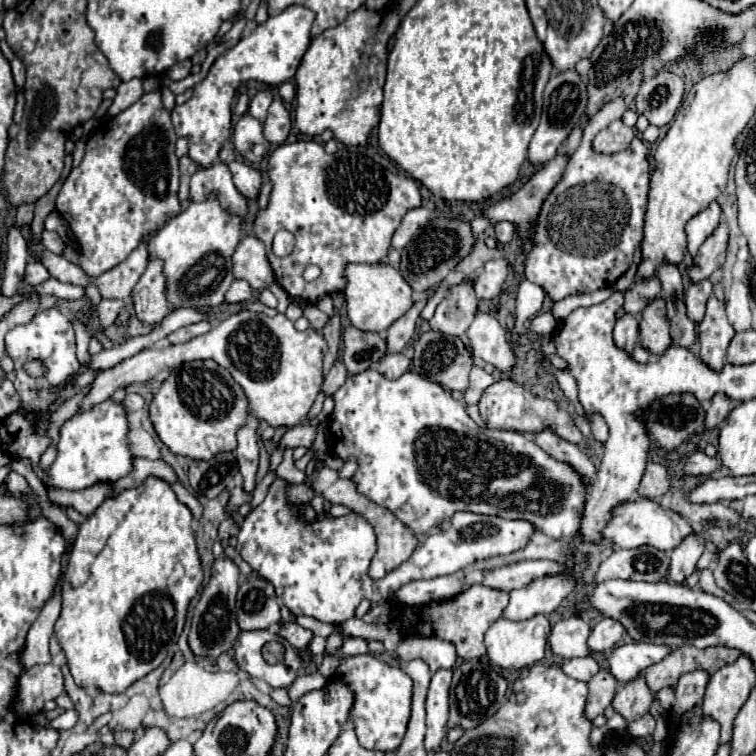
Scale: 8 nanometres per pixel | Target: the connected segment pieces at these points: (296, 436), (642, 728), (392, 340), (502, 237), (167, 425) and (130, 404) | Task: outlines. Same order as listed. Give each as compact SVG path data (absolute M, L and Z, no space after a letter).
M297 425L297 427L287 429L287 431L283 433L283 437L281 437L277 449L279 449L279 451L285 451L285 449L295 449L295 447L299 447L299 445L311 447L313 439L315 439L315 427L311 427L311 425L307 425L307 427L305 427L305 425Z
M645 713L641 719L629 723L629 725L627 725L627 731L629 731L629 735L633 735L633 737L651 737L653 731L655 731L653 715Z
M415 303L413 309L409 311L409 315L403 315L401 319L397 319L397 323L393 323L393 327L389 327L389 331L385 331L387 353L401 353L407 347L407 343L415 335L415 321L417 321L423 305L425 303Z
M499 221L495 223L495 237L499 243L509 243L515 235L515 225L511 221Z
M189 361L175 367L161 383L149 405L149 417L169 451L191 459L211 459L217 451L237 447L235 433L245 425L247 399L227 369L217 367L213 361Z
M128 393L123 402L123 405L126 410L127 415L129 415L131 412L133 412L139 408L143 408L145 405L145 401L144 401L143 397L141 397L138 394Z

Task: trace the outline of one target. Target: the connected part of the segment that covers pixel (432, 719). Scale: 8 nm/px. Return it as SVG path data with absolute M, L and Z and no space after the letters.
M437 671L431 677L427 693L427 733L425 733L427 753L437 751L447 735L449 685L451 685L451 671Z

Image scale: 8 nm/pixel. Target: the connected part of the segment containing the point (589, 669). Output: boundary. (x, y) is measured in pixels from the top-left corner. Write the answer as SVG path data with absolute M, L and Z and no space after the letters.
M585 657L585 659L571 659L571 661L565 661L559 665L559 669L563 673L567 673L569 677L573 679L579 679L579 681L591 681L591 677L599 671L599 665L593 657Z

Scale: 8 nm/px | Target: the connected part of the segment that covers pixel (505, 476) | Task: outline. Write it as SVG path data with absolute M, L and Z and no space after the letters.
M369 369L369 371L357 373L357 375L349 375L347 381L335 391L333 401L335 401L335 409L331 413L331 419L327 421L329 423L329 453L343 459L343 461L347 461L349 457L355 457L357 465L359 465L355 475L353 475L357 491L361 495L369 497L373 503L389 509L405 527L409 527L413 531L413 535L419 541L423 541L429 535L431 529L437 529L441 523L449 523L451 517L459 511L499 515L503 519L527 519L535 525L537 531L541 531L549 537L555 537L555 539L563 539L563 537L575 539L577 537L579 519L581 519L581 513L583 513L583 507L585 507L585 495L587 495L587 489L583 487L577 471L573 471L573 467L569 467L567 463L561 463L561 461L553 459L551 455L547 455L541 447L537 447L537 443L531 437L527 437L523 433L499 431L499 429L479 429L479 425L467 415L465 403L453 399L453 395L447 389L443 389L441 385L425 379L419 373L411 373L411 371L403 373L399 379L385 379L375 369Z

